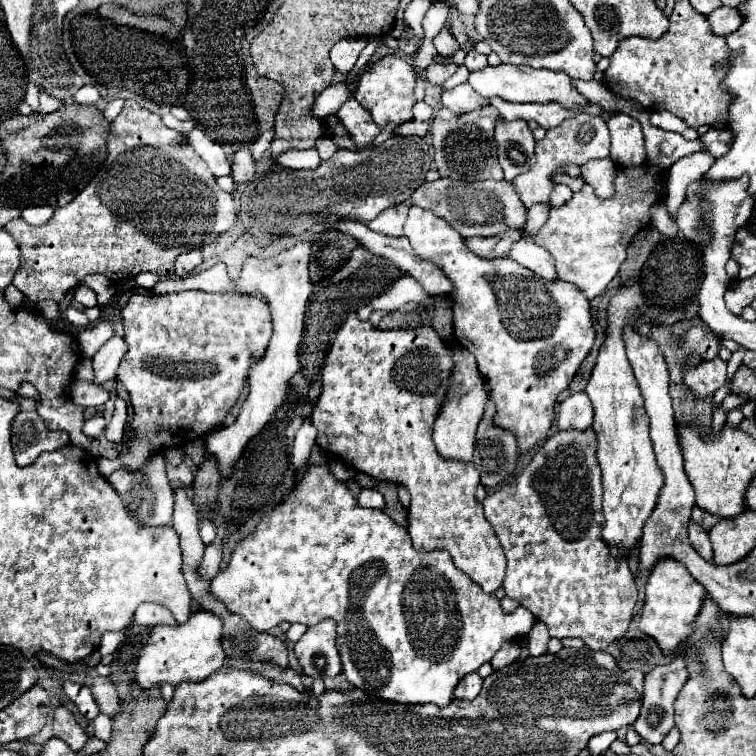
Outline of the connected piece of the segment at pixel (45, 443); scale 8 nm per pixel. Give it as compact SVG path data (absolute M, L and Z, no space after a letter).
M13 394L19 404L19 414L11 424L11 444L19 466L29 466L41 452L59 450L67 446L69 434L61 430L49 430L35 410L35 400Z

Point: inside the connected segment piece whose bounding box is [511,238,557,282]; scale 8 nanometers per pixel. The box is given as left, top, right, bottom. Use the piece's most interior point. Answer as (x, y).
(524, 252)

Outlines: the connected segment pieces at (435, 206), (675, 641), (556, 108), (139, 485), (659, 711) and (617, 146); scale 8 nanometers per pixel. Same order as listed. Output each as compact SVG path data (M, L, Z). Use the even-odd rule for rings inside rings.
M439 178L435 182L421 184L409 198L415 206L431 210L449 222L463 238L471 236L497 236L507 230L521 230L527 222L527 208L521 206L517 190L511 182L461 182L453 178Z
M659 560L651 570L651 576L645 586L645 604L641 610L639 630L653 636L659 648L667 654L675 652L689 636L695 632L695 618L709 598L705 588L689 576L689 572L677 560Z
M489 98L489 104L493 104L501 118L505 120L535 120L539 122L539 126L543 128L553 128L557 126L559 122L563 122L565 118L571 118L579 112L589 112L589 114L601 114L601 106L597 104L587 104L587 106L579 106L579 108L561 108L561 104L513 104L513 102L507 102L507 100L501 100L501 98Z
M155 456L151 462L147 462L143 472L119 470L119 472L111 474L109 476L109 484L117 490L119 496L123 496L129 512L133 516L137 516L137 520L141 520L143 526L167 526L172 521L175 496L173 496L173 490L167 474L165 474L163 456Z
M679 652L671 664L657 666L657 668L653 668L645 676L643 706L641 706L641 714L639 714L637 722L633 724L635 730L639 732L639 736L645 742L649 742L649 744L661 744L663 738L673 728L673 700L677 698L677 692L681 690L681 686L685 684L687 678L689 678L689 672L687 672L687 666L685 666L685 654L683 652Z
M615 114L607 120L611 134L611 160L617 166L639 166L645 162L645 146L641 124L627 116Z

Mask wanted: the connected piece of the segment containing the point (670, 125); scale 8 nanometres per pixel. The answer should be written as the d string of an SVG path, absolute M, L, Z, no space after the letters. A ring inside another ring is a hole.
M657 110L657 112L653 112L653 114L651 114L651 124L657 126L657 128L661 128L661 130L673 130L673 132L679 132L681 136L691 138L691 140L695 140L695 138L699 136L697 130L689 128L683 120L679 120L677 116L673 116L673 114L667 112L667 110Z

